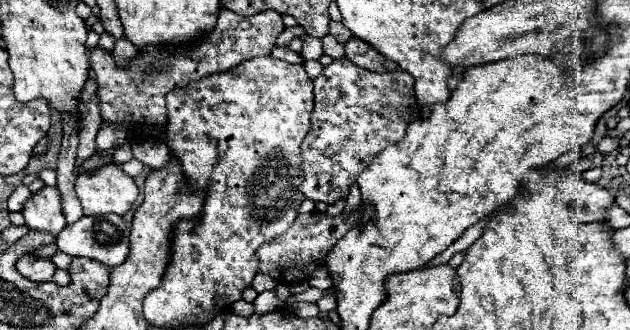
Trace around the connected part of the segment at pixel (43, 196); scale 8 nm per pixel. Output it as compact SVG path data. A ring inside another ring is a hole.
M44 186L40 192L32 194L22 206L22 214L30 230L50 232L58 236L58 232L66 226L66 218L62 214L60 192L58 188Z

